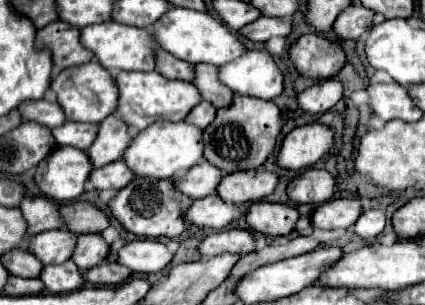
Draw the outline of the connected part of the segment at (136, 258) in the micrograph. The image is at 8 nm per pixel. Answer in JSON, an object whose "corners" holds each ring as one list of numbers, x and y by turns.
{"corners":[[137,239,125,243,117,253,117,263,129,267,135,273,157,273,173,259,173,253,157,241]]}

